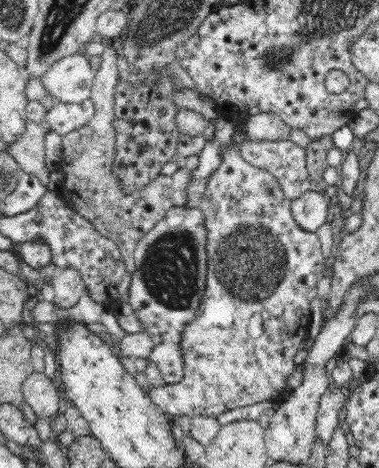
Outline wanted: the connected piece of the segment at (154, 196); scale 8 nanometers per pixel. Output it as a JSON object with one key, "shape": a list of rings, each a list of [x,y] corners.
{"shape":[[[106,41],[106,47],[101,57],[100,69],[95,74],[95,80],[91,91],[91,101],[95,108],[95,113],[91,121],[61,137],[63,142],[63,151],[60,155],[56,169],[54,171],[61,171],[64,176],[62,187],[58,191],[74,191],[74,199],[68,199],[72,203],[72,209],[94,224],[94,227],[103,234],[104,237],[114,241],[123,254],[123,260],[126,262],[125,266],[128,273],[133,273],[135,270],[134,256],[136,243],[145,232],[150,231],[160,219],[166,215],[166,212],[173,207],[188,207],[187,205],[187,191],[190,181],[192,181],[192,173],[183,166],[173,175],[160,175],[154,181],[148,183],[146,186],[136,187],[134,193],[123,193],[120,181],[114,175],[114,162],[117,153],[116,146],[116,128],[113,122],[115,121],[115,87],[120,81],[121,73],[118,71],[116,61],[118,61],[119,52],[112,49],[112,46]]]}

